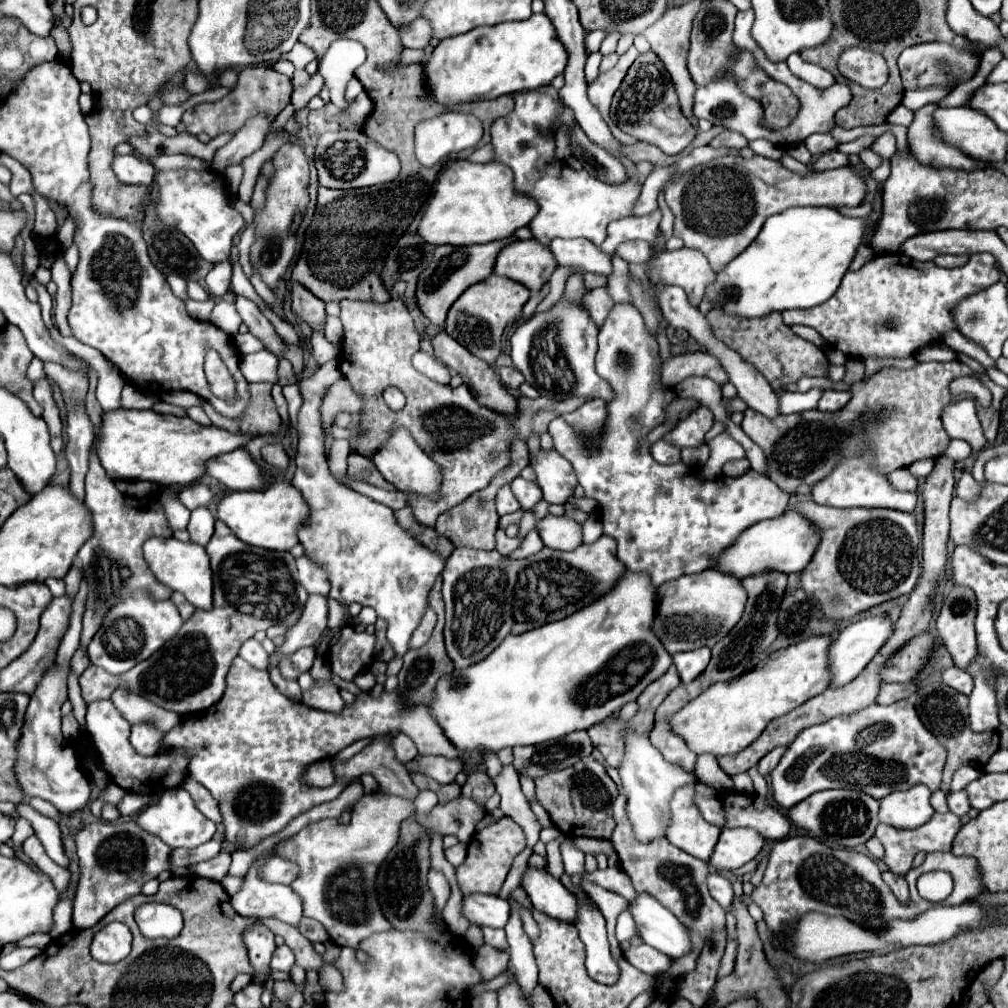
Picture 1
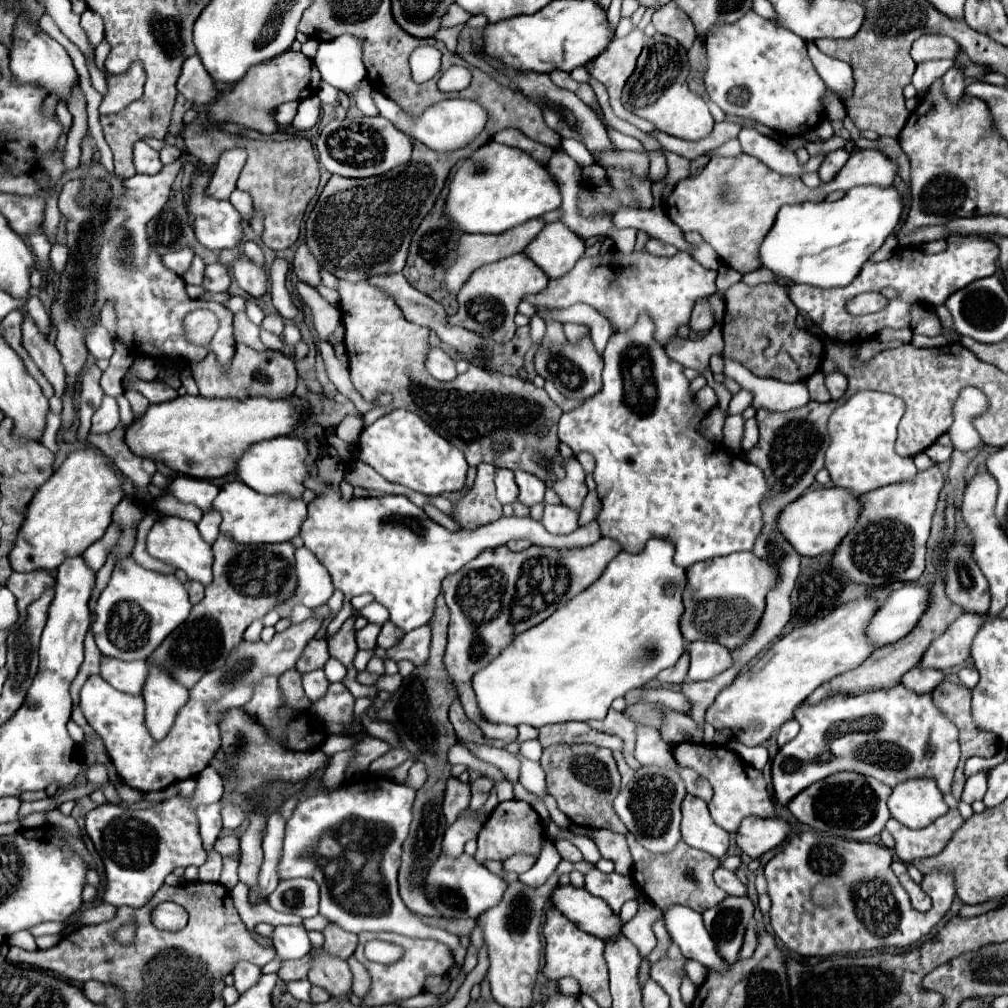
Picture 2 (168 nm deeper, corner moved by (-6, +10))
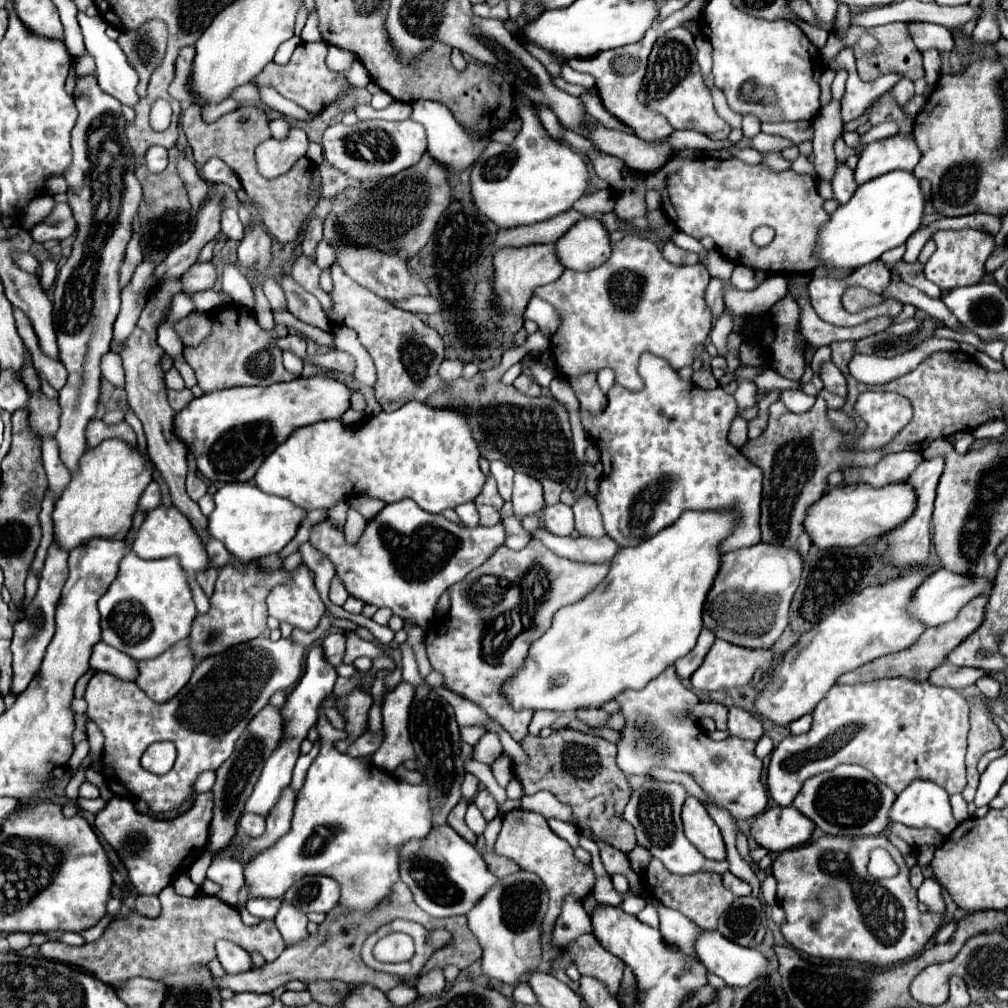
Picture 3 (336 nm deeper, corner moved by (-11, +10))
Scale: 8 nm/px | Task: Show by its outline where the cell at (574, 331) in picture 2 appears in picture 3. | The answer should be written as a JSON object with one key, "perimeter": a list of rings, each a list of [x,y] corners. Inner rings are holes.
{"perimeter":[[[630,233],[622,241],[614,243],[610,259],[600,267],[592,271],[566,269],[558,281],[538,287],[534,295],[550,303],[560,315],[558,331],[550,337],[550,353],[566,379],[582,373],[598,373],[600,369],[610,367],[616,375],[616,383],[630,391],[642,391],[644,381],[638,375],[638,359],[646,351],[666,359],[674,371],[692,365],[694,359],[708,363],[710,357],[704,349],[704,341],[712,329],[712,313],[704,301],[708,283],[710,273],[702,263],[692,267],[672,265],[650,239]]]}

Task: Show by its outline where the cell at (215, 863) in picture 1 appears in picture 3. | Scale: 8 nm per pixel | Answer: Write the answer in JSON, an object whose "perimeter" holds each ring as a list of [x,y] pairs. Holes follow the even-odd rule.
{"perimeter":[[[210,791],[198,795],[190,811],[186,811],[184,815],[180,815],[176,819],[168,819],[168,821],[156,821],[156,819],[150,819],[148,815],[138,813],[134,809],[132,801],[126,797],[112,797],[108,801],[106,809],[96,815],[96,829],[104,835],[104,839],[116,849],[116,853],[124,861],[136,893],[138,895],[158,895],[162,891],[162,887],[170,885],[174,881],[174,877],[184,873],[198,859],[198,853],[204,851],[206,841],[208,841],[208,825],[210,825],[208,821],[212,821],[212,793]]]}

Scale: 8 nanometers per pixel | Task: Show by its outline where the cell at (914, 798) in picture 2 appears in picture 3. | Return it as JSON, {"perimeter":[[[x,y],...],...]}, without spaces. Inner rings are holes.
{"perimeter":[[[920,779],[898,795],[890,809],[890,819],[908,827],[938,829],[944,837],[958,827],[948,793],[940,785]]]}

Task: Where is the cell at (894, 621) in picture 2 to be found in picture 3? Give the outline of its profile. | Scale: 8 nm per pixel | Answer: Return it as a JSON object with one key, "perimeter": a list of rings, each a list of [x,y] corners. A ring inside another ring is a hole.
{"perimeter":[[[940,567],[934,575],[930,575],[918,589],[916,595],[912,599],[912,603],[908,605],[908,613],[914,615],[918,621],[922,621],[926,627],[934,627],[934,625],[942,625],[946,621],[952,621],[958,611],[970,603],[974,597],[986,593],[992,589],[992,581],[986,577],[962,577],[960,573],[950,573],[948,569]]]}

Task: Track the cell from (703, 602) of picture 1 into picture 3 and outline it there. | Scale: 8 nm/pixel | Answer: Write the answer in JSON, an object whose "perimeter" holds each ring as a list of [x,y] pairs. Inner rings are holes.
{"perimeter":[[[758,543],[752,547],[742,547],[730,553],[724,553],[722,567],[716,575],[716,581],[708,593],[706,605],[704,605],[704,627],[712,629],[718,639],[724,639],[734,645],[758,649],[758,647],[772,647],[774,641],[782,635],[782,631],[788,625],[788,607],[792,601],[792,595],[800,583],[804,561],[802,555],[794,547],[784,545],[772,545],[772,543]]]}

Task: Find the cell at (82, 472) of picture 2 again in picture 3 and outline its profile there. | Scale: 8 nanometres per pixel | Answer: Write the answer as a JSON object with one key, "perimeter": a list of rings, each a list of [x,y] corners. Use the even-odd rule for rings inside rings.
{"perimeter":[[[106,439],[98,447],[88,449],[62,497],[54,505],[54,539],[66,551],[94,537],[126,539],[138,499],[150,481],[152,465],[142,457],[138,445],[130,445],[122,439]]]}

